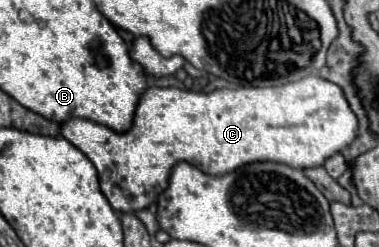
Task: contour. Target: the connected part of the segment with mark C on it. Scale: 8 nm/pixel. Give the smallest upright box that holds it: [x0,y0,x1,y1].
[61,75,359,213]

